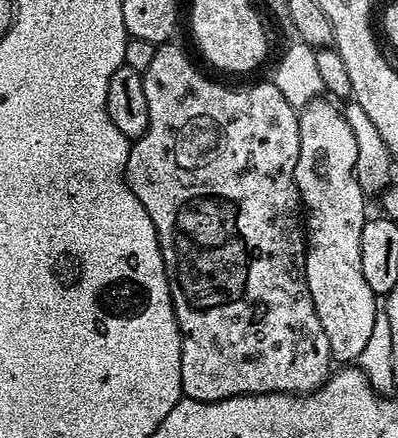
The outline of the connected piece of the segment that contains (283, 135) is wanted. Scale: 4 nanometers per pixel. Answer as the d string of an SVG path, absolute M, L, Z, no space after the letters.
M166 43L158 45L157 50L155 51L155 59L151 59L151 64L147 66L147 71L141 74L143 95L147 95L149 122L147 123L147 131L145 134L136 138L136 140L130 144L129 158L127 159L127 167L125 168L125 181L131 187L131 191L135 191L139 203L143 203L143 207L147 207L147 215L151 215L151 223L155 223L155 231L157 232L157 238L159 239L163 263L165 264L165 270L169 276L171 299L173 300L173 306L175 307L177 322L181 328L181 392L184 396L195 399L196 401L222 401L228 397L251 395L252 393L296 393L298 395L311 393L329 378L331 372L331 358L329 356L329 348L327 347L327 335L323 335L323 323L319 323L319 315L315 315L315 303L311 303L311 291L305 282L305 239L307 234L303 224L301 196L299 195L297 184L295 183L295 163L299 159L298 110L283 97L279 91L279 87L273 83L267 83L267 85L253 85L250 89L228 89L227 86L220 85L219 82L212 81L209 77L204 77L204 75L189 62L188 55L185 54L179 46L173 44L174 43Z

